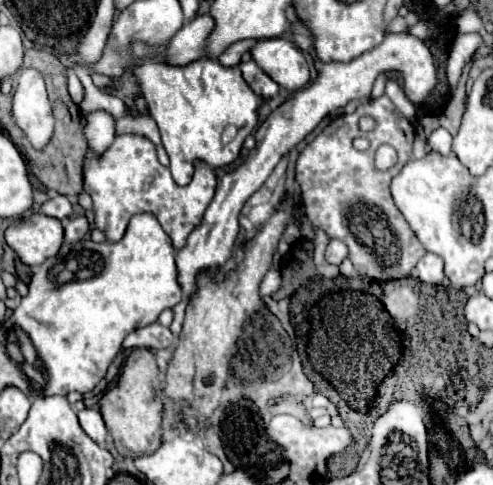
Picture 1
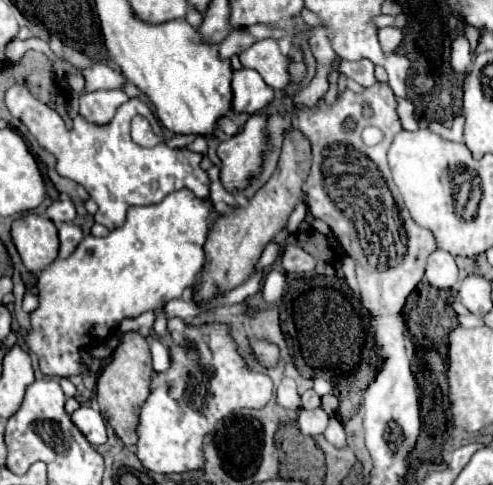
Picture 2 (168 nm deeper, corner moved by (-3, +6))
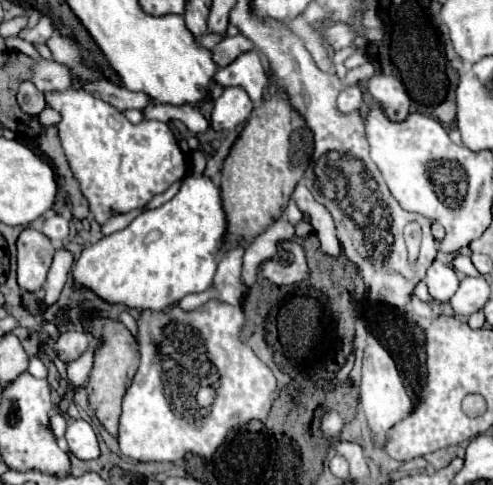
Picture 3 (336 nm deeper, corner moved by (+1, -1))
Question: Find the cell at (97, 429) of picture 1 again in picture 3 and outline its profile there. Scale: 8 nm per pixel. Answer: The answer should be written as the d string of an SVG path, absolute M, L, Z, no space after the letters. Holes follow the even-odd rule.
M73 419L67 425L65 439L69 443L71 453L77 455L79 459L89 461L89 459L97 459L99 457L99 443L97 443L97 437L95 437L93 427L87 421Z

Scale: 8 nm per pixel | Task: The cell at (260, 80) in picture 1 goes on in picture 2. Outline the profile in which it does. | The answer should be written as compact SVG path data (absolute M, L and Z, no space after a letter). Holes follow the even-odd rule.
M241 68L231 78L231 112L233 114L257 114L275 96L275 92L261 80L259 72Z

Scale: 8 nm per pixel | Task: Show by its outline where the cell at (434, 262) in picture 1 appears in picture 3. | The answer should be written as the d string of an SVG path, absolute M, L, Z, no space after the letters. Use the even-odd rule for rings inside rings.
M433 261L433 265L427 269L425 283L429 287L431 297L437 299L439 303L447 303L459 287L459 279L457 279L455 269L441 263L441 261Z

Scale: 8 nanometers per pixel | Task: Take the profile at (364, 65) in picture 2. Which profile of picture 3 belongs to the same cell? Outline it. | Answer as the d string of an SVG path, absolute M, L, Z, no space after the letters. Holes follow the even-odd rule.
M355 85L353 87L345 87L343 93L339 95L339 109L343 113L351 113L351 111L359 109L361 103L363 103L363 89L361 87L355 87Z

